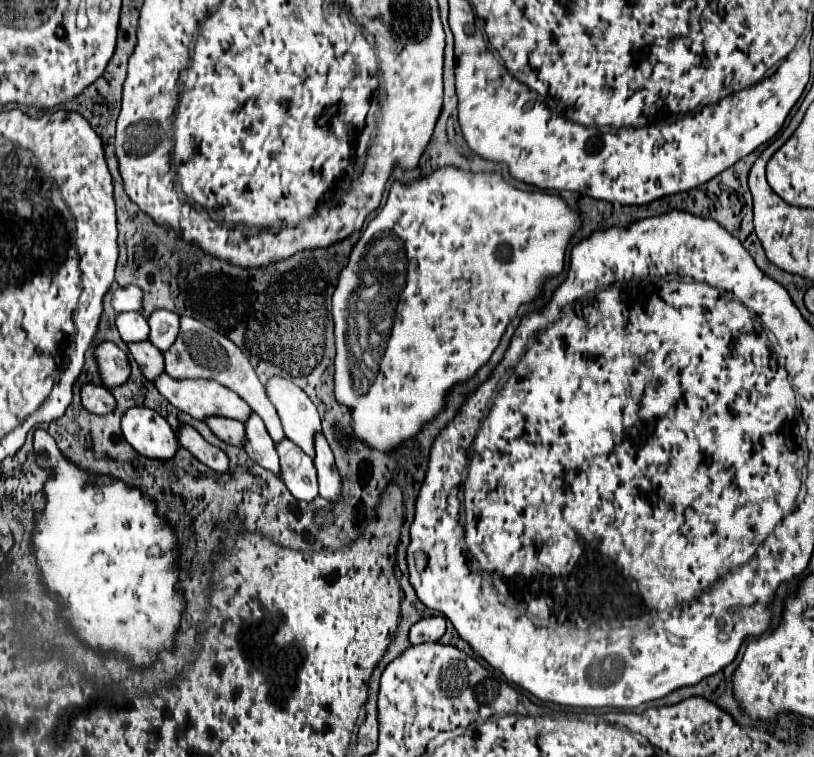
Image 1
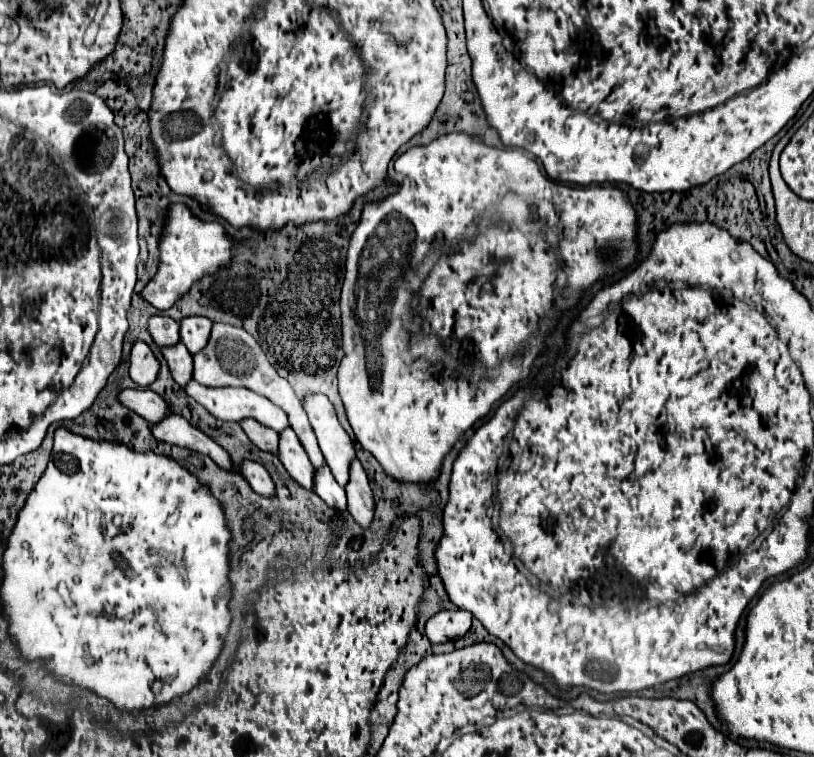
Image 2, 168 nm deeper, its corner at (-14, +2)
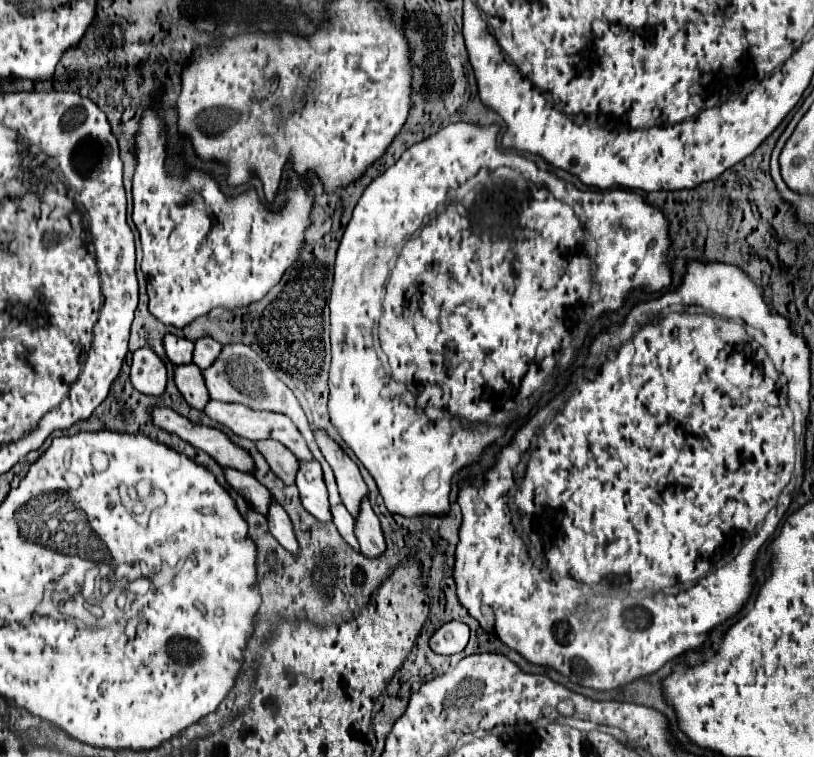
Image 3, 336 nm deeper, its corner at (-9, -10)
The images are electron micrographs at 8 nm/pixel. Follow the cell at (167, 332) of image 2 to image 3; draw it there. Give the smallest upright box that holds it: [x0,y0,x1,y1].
[164,334,194,364]

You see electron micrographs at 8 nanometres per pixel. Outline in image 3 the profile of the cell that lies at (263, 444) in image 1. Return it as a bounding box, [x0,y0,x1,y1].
[296,460,330,522]

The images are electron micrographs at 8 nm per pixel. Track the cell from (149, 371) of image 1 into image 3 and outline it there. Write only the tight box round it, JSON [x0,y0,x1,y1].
[174,364,208,410]

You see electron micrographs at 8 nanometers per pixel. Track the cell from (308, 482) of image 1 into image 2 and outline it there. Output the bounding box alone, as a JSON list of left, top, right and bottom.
[315,466,347,512]

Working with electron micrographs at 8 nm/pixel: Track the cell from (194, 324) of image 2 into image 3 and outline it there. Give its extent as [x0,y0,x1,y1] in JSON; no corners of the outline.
[194,336,222,368]

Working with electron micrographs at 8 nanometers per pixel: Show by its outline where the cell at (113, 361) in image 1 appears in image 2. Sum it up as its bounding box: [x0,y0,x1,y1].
[129,342,159,386]

